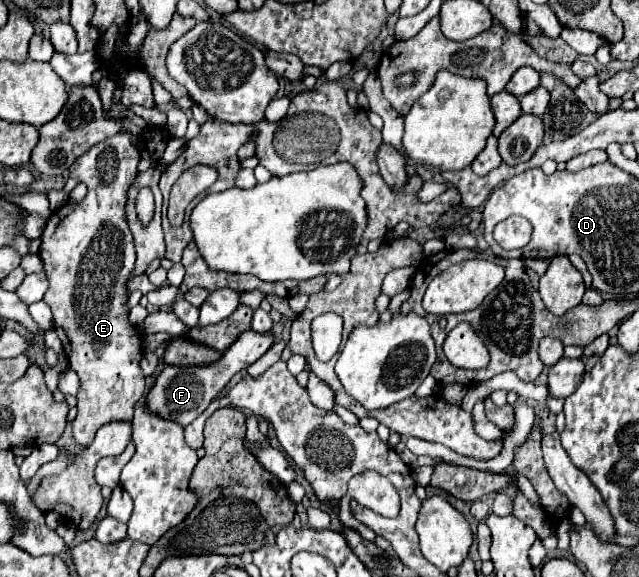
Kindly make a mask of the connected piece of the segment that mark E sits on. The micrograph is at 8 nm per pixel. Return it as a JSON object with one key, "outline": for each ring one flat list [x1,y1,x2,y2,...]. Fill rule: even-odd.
{"outline":[[117,133,115,137,91,147,85,155,81,155,69,169,69,177,79,179,79,183,87,185,87,197,79,205,65,205,57,209,45,225,41,235,39,257,43,259,43,267,47,273,49,289,43,301,53,311,53,325,63,341,63,351,67,355,67,363,73,371,77,371,81,379,81,391,77,393,77,417,73,421,73,437,81,445,89,445,97,433,97,429,109,421,129,421,133,419,135,403,145,393,145,377,139,369,141,361,141,333,127,319,127,293,125,283,131,277,135,265,135,243,133,233,129,231,125,217,127,189,137,177,139,151,131,145,127,133]]}

